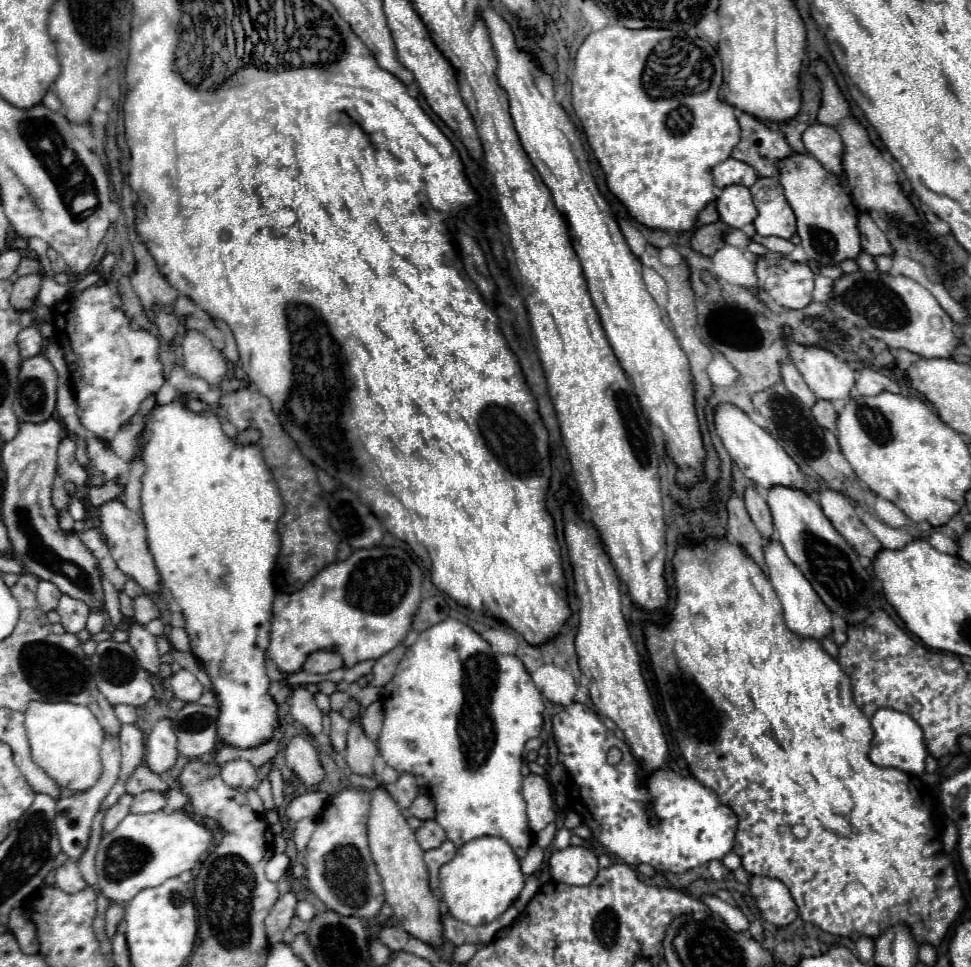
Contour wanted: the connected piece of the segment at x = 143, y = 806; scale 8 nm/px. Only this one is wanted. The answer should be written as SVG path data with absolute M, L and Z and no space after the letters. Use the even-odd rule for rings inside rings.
M144 791L134 797L130 813L152 813L152 811L160 811L164 805L166 805L166 795L156 791Z

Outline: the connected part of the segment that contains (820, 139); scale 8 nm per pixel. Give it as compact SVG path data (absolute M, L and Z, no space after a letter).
M814 123L804 131L802 139L804 139L808 153L814 155L824 167L828 167L828 171L832 171L834 175L842 179L844 145L842 145L840 133L830 125Z

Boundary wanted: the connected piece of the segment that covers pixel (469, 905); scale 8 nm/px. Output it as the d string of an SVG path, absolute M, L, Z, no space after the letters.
M480 837L464 843L456 857L440 869L440 893L450 915L468 925L484 925L500 917L520 895L524 875L520 861L504 839Z

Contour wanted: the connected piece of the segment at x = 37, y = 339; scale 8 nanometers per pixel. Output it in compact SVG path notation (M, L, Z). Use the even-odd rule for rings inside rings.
M30 325L18 333L18 345L20 345L22 359L38 355L42 351L42 343L44 343L44 337L40 335L36 325Z

